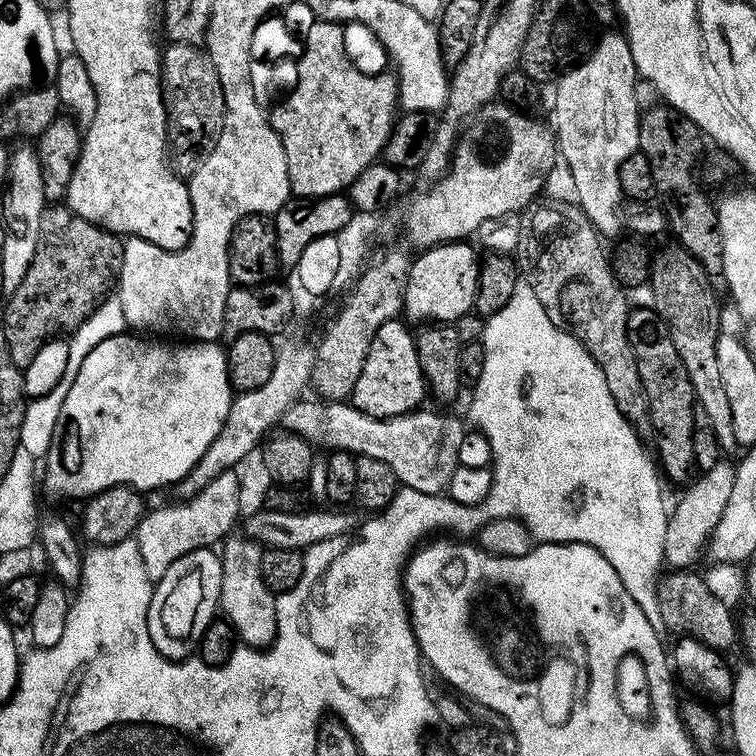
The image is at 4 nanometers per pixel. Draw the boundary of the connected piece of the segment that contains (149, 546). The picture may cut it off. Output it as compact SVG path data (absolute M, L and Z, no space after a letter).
M232 470L218 474L201 492L181 499L181 504L168 504L153 512L151 509L141 518L134 539L140 547L149 580L160 580L172 563L182 558L182 554L219 545L235 529L232 527L240 516L240 480L236 474Z

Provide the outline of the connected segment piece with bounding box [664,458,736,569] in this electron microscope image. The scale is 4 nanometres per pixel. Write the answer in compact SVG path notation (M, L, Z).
M722 458L712 468L703 469L699 473L700 477L697 475L687 485L689 488L677 502L676 509L673 507L669 511L664 559L669 565L672 563L673 569L691 569L700 552L702 556L713 530L722 518L722 510L726 510L726 502L730 502L730 493L734 491L735 473L735 467L731 463L728 465L727 459Z

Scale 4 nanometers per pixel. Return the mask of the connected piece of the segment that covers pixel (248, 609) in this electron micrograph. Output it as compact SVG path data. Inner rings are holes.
M244 534L236 535L229 535L218 552L222 562L219 611L247 647L266 648L276 639L276 596L262 578L264 548Z

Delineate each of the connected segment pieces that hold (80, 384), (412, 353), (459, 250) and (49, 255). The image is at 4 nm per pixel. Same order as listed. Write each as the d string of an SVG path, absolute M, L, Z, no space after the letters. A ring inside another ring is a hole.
M109 334L104 339L97 341L95 345L85 354L85 358L75 369L75 376L72 384L67 385L68 393L64 396L64 401L58 404L56 433L53 435L51 446L46 455L48 465L42 468L42 484L52 492L57 492L60 496L83 496L89 498L98 492L105 491L116 485L128 485L137 490L144 488L164 488L167 484L179 485L190 470L206 454L210 442L218 438L218 430L226 422L226 414L232 405L234 389L228 380L228 358L223 347L216 342L172 342L176 344L155 344L155 339L139 340L139 335Z
M378 326L378 336L366 353L364 369L359 374L350 397L350 403L362 410L362 414L370 414L383 420L387 416L400 416L409 411L410 404L400 400L404 396L404 384L408 388L425 387L424 377L418 374L420 363L416 357L416 337L413 329L401 327L396 340L387 340L388 332L390 330Z
M468 242L435 244L433 248L423 249L420 256L411 261L409 276L406 278L403 315L420 322L439 322L452 324L471 313L476 307L478 274L481 257L476 256L477 249Z
M63 203L45 207L44 213L41 214L41 229L38 230L38 244L33 261L30 262L21 284L11 289L9 296L12 297L4 308L2 330L6 334L10 358L16 363L17 368L23 370L30 366L30 362L34 362L34 354L42 350L45 342L61 334L75 332L82 322L86 322L86 318L90 318L92 311L108 299L117 287L123 257L124 240L117 233L107 232L91 220L74 214L71 208Z

